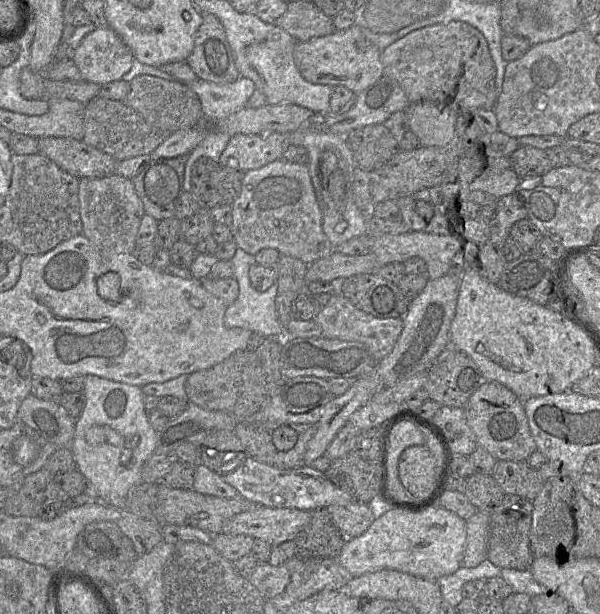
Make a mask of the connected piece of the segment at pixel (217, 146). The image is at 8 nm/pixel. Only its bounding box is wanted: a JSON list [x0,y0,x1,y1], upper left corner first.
[184,131,230,191]

